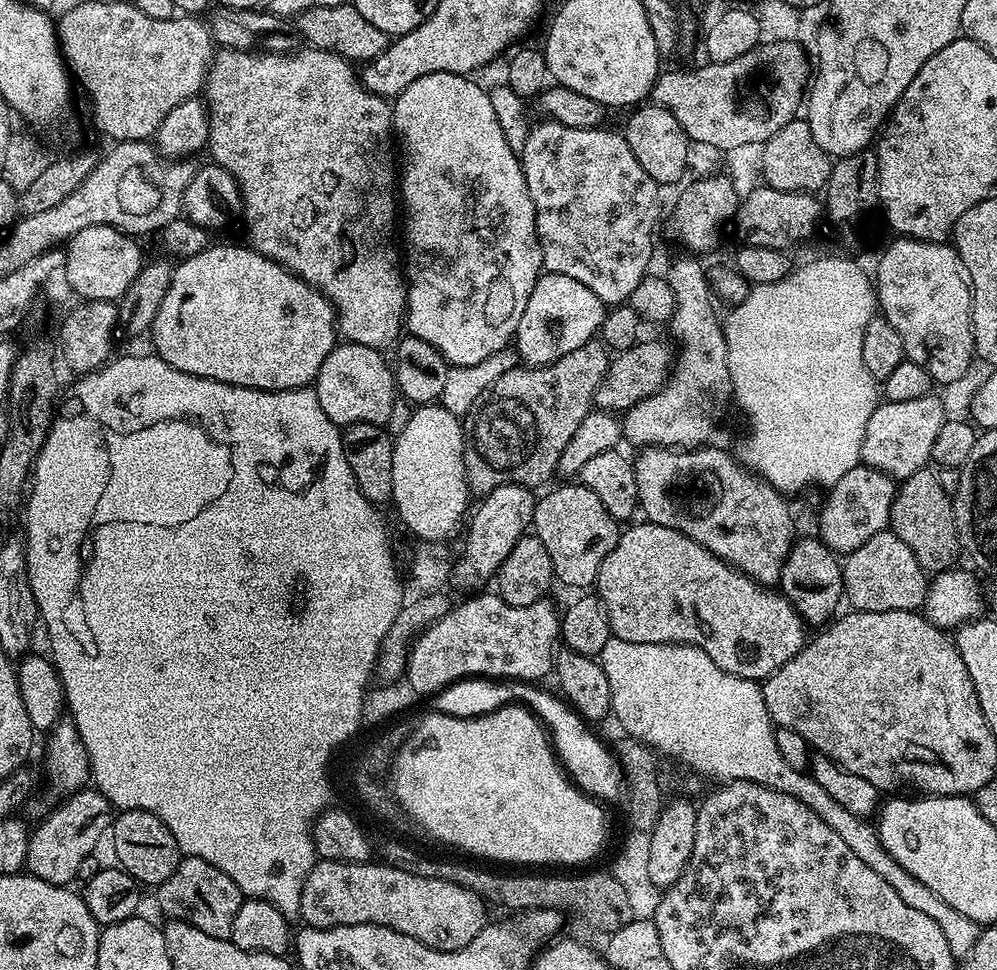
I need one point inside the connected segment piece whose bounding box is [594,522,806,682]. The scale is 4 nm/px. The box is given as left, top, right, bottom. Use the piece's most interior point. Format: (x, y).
(656, 587)

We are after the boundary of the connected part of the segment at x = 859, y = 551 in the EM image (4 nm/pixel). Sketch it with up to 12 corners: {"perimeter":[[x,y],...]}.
{"perimeter":[[891,530],[843,557],[857,612],[924,607],[929,577]]}

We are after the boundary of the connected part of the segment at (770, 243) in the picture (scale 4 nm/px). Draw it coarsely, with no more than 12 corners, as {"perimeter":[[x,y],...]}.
{"perimeter":[[744,192],[734,227],[741,245],[779,252],[822,220],[811,192]]}

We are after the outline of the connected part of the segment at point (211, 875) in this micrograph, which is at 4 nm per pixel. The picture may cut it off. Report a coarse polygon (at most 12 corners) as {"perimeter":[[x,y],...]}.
{"perimeter":[[184,856],[158,886],[165,917],[232,939],[242,893]]}

